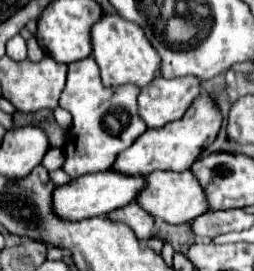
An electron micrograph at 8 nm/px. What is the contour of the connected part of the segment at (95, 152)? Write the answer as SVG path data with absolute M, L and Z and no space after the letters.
M92 56L68 64L68 80L66 88L60 96L60 106L68 110L74 118L70 134L74 144L66 144L66 162L64 172L70 178L78 178L92 172L110 170L116 154L126 150L144 130L146 124L138 114L136 98L140 88L134 84L124 84L120 88L106 88L98 74L98 64Z

